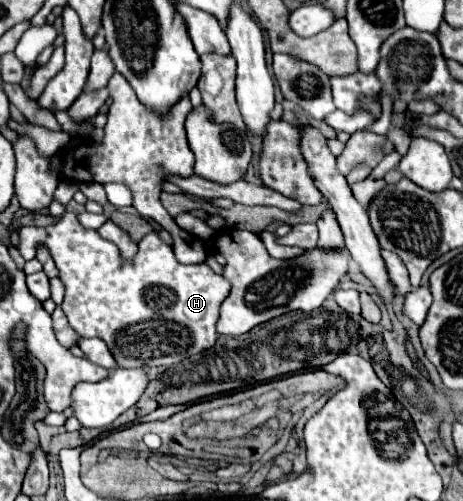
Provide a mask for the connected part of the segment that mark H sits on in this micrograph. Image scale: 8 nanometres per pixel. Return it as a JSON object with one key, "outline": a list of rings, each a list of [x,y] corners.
{"outline":[[[65,212],[59,222],[45,228],[21,228],[19,252],[29,261],[35,258],[38,246],[45,246],[59,268],[59,278],[65,284],[65,300],[61,304],[71,328],[83,338],[101,338],[121,368],[137,366],[173,366],[203,350],[213,348],[217,342],[215,324],[219,320],[219,308],[229,296],[229,280],[215,274],[205,262],[181,264],[177,262],[173,248],[167,246],[157,232],[149,232],[141,242],[131,264],[127,264],[117,246],[103,240],[97,230],[83,228],[77,214]]]}

